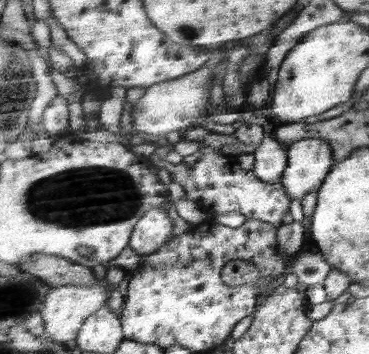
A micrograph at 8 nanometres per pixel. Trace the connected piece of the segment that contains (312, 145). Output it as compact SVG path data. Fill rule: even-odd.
M304 139L289 148L289 164L282 183L292 199L304 199L310 191L318 191L328 179L337 161L335 148L327 139Z

